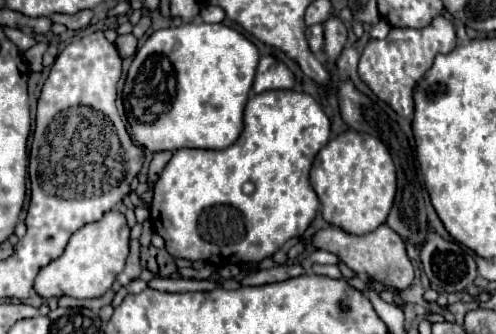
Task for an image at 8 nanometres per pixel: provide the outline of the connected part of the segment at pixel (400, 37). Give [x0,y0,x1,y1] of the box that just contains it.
[359,16,457,116]

